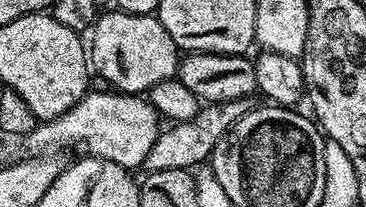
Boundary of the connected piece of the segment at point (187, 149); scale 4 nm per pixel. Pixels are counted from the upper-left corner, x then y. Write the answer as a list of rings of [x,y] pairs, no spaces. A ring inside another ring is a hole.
[[[252,97],[231,100],[230,102],[210,102],[202,105],[197,114],[186,122],[172,123],[168,128],[158,133],[155,144],[151,144],[151,152],[147,152],[144,169],[148,173],[164,170],[189,170],[202,165],[201,162],[213,153],[214,144],[224,136],[235,123],[245,114],[255,109]],[[201,162],[201,163],[200,163]]]

